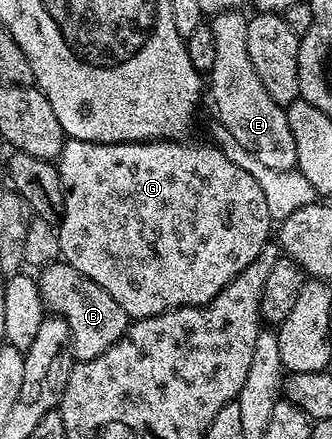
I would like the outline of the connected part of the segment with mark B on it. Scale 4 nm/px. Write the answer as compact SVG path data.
M60 259L52 265L42 266L38 274L40 297L54 316L63 317L71 332L71 349L79 361L88 361L113 347L127 331L129 318L107 291L97 287L93 279Z

